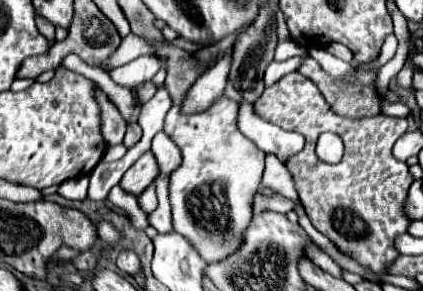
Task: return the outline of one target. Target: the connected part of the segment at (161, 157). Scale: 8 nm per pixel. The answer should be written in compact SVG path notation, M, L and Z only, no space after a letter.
M159 131L151 139L151 151L157 157L161 173L171 173L181 163L181 151L179 151L179 147L163 131Z

